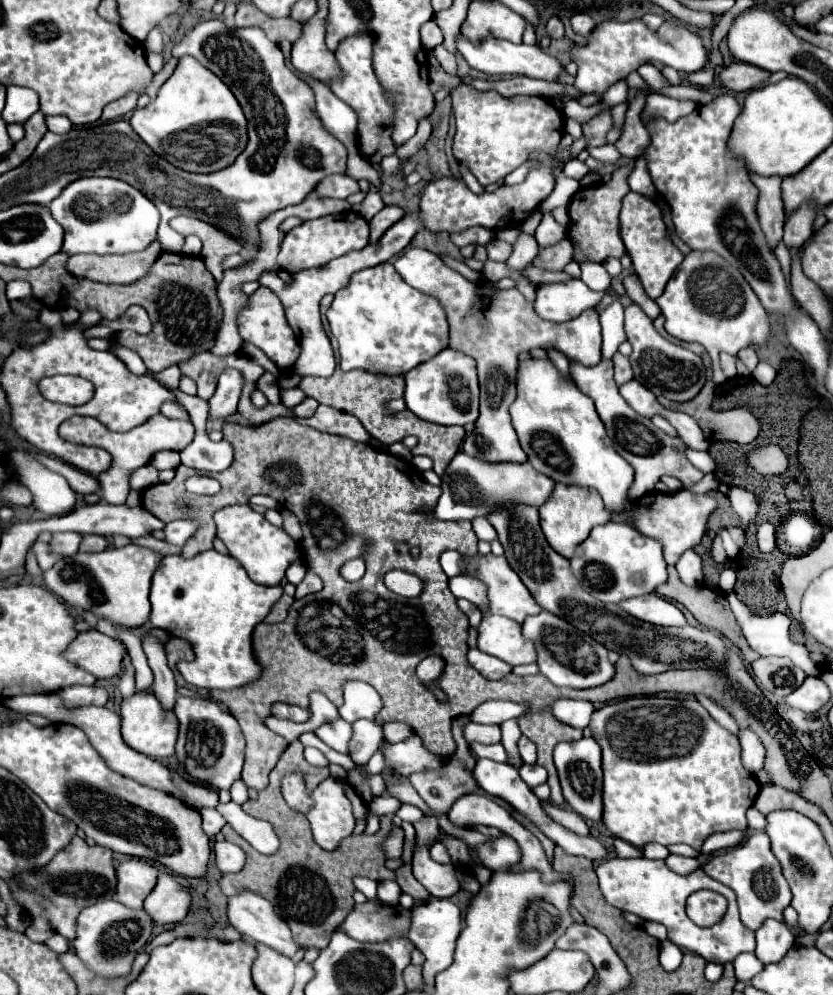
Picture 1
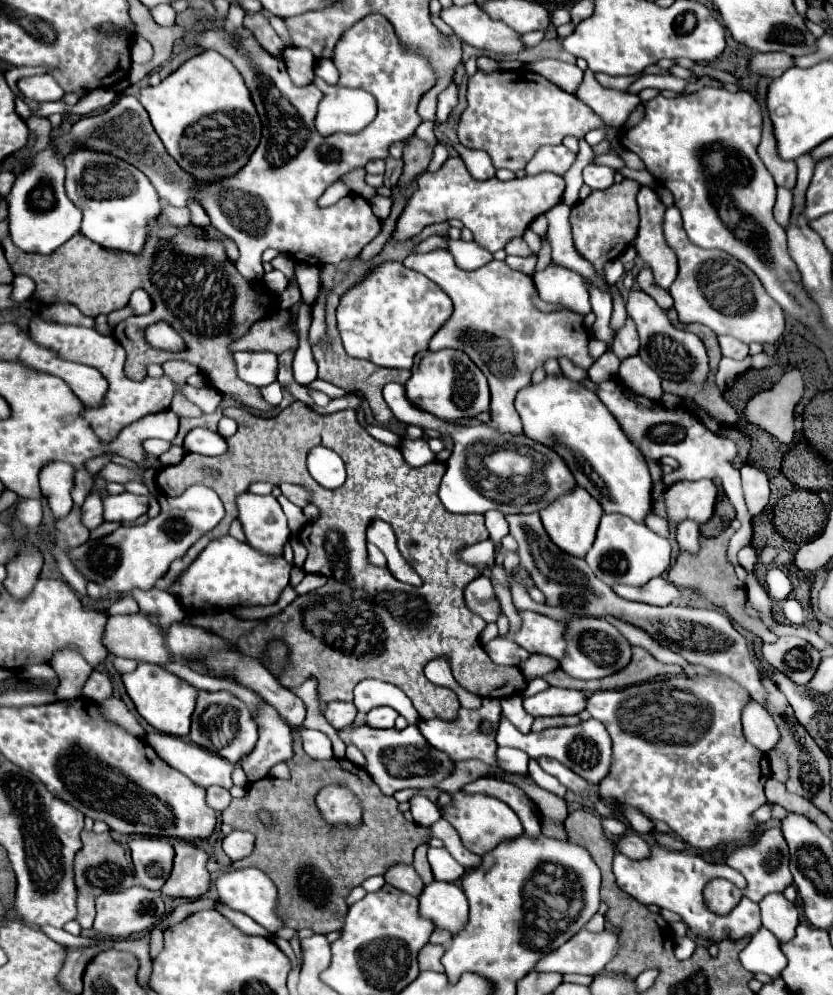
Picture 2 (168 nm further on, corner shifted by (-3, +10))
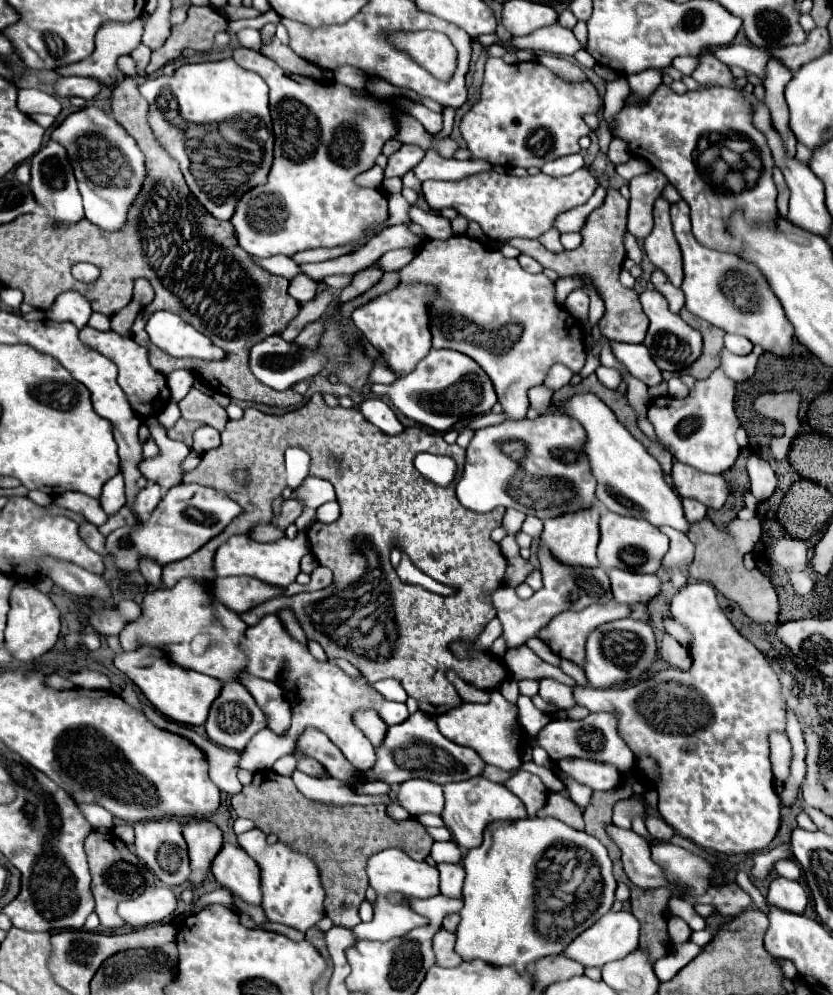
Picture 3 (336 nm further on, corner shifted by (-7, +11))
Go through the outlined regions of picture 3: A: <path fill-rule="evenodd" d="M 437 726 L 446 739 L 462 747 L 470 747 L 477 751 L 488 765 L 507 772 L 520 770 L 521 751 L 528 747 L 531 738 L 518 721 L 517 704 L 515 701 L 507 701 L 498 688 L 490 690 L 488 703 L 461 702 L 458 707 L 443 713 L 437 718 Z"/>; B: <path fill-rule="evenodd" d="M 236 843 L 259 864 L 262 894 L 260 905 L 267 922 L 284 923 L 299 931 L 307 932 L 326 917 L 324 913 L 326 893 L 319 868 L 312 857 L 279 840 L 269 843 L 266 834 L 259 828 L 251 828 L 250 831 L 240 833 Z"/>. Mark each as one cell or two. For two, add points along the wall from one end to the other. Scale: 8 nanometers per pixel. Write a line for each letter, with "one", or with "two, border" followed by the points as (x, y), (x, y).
A: one
B: one

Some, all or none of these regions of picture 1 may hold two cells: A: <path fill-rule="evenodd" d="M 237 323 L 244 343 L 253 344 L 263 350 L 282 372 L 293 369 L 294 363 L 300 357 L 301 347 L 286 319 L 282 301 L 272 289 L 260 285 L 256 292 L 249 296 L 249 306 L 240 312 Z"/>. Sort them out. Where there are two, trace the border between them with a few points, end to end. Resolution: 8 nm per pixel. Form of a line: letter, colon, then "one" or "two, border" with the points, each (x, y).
A: one

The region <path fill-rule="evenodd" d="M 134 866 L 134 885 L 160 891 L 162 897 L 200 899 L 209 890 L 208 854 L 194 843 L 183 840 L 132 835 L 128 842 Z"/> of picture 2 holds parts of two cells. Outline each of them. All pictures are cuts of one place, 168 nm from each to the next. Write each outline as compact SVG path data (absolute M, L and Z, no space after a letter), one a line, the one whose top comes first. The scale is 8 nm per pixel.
M132 835L128 847L134 866L134 885L160 891L171 873L175 857L170 839Z
M170 839L175 851L169 877L160 888L162 897L200 899L209 890L208 854L194 843Z

